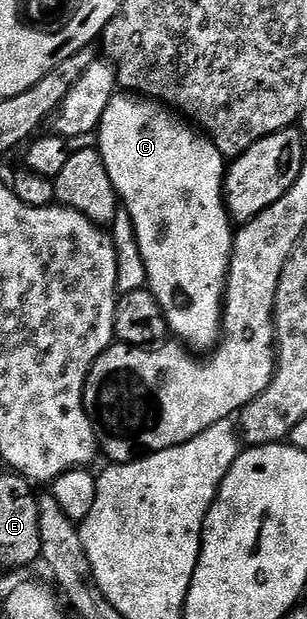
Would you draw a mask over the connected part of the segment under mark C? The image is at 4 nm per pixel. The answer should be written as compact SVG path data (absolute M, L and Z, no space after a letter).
M140 93L114 94L113 100L107 105L107 109L101 118L100 135L99 150L103 161L107 165L107 173L111 177L114 189L117 190L120 206L131 217L135 237L139 241L139 253L143 253L143 265L147 269L148 290L152 291L153 296L159 301L159 305L165 314L165 320L169 322L170 332L186 348L192 349L197 353L208 352L217 346L221 338L221 316L225 305L225 282L229 276L229 262L233 256L235 224L229 217L229 210L225 208L227 160L225 156L219 153L217 146L209 140L208 135L202 133L196 126L190 125L178 112L166 107L164 103L158 103L157 100L148 98Z

